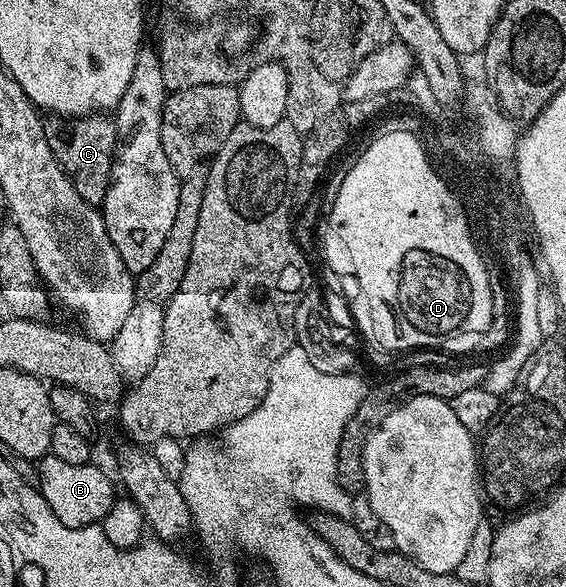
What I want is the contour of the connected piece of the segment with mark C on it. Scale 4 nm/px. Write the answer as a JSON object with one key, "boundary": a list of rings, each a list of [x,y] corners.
{"boundary":[[[95,112],[71,121],[69,126],[70,134],[47,133],[46,143],[54,158],[72,180],[76,192],[80,192],[80,200],[84,200],[89,206],[101,207],[110,183],[114,149],[118,147],[117,121],[109,113]]]}

